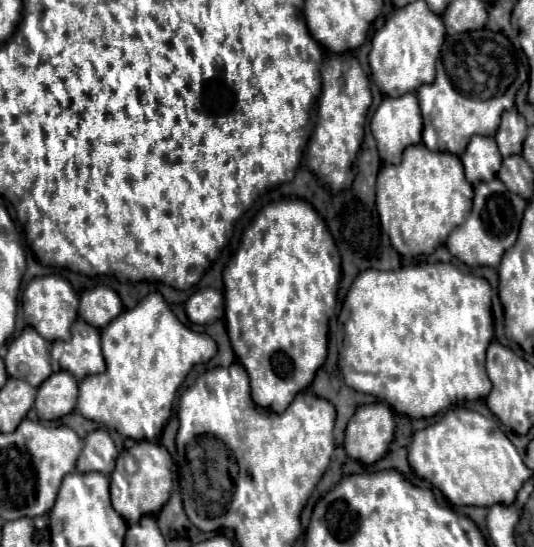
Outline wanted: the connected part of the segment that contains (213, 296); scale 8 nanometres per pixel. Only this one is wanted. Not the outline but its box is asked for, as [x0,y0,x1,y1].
[185,288,225,324]

